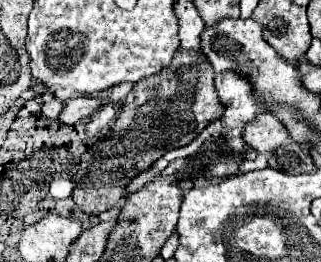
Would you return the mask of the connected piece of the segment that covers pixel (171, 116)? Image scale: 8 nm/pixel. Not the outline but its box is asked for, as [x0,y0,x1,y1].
[74,49,222,215]

